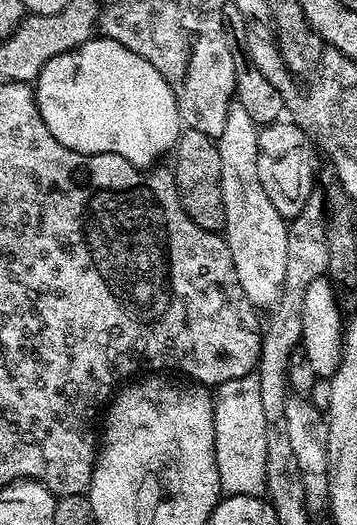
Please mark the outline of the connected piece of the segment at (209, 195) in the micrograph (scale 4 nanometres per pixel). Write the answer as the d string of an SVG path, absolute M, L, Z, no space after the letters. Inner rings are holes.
M186 127L182 129L174 147L174 156L176 158L173 164L174 178L185 214L204 231L213 233L222 231L226 222L226 209L223 208L222 173L216 141L204 136L203 132Z

